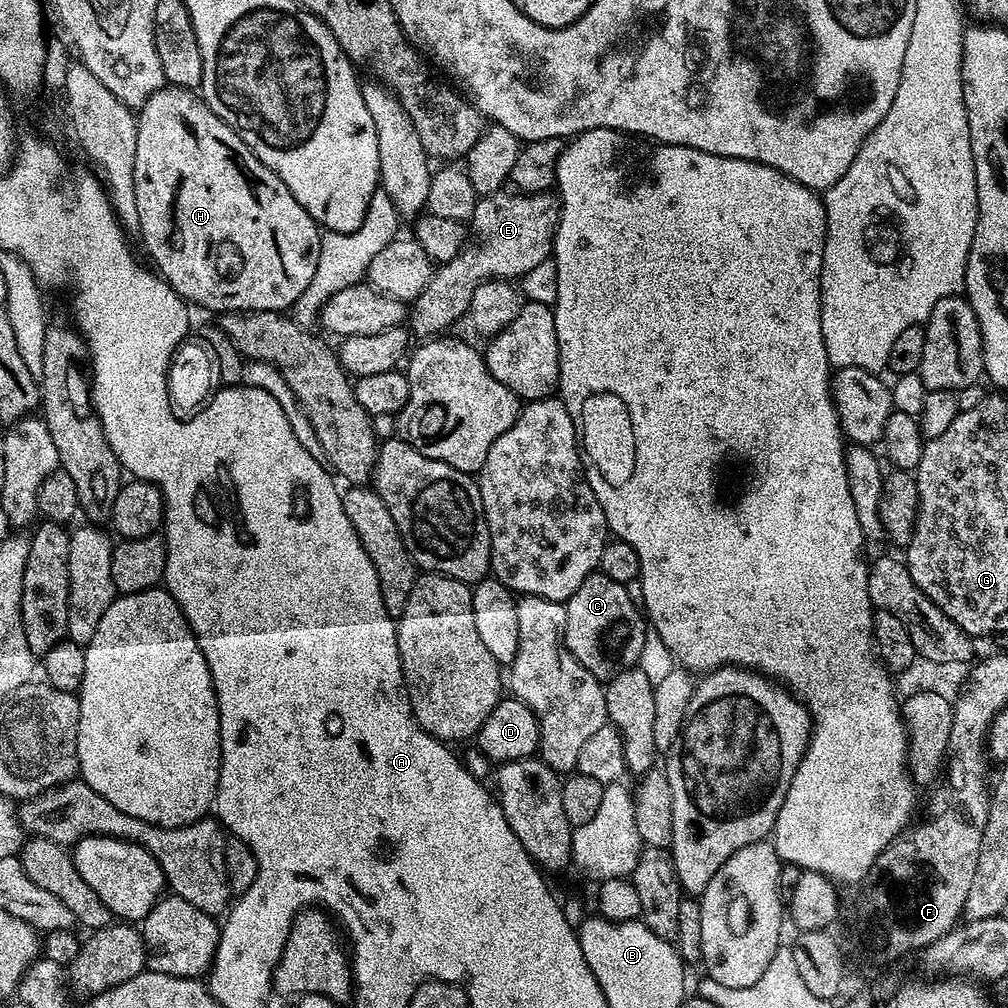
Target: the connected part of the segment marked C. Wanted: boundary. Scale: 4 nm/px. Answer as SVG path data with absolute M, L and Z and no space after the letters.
M597 570L584 579L582 586L578 586L564 604L564 645L576 661L601 682L611 680L625 668L639 665L642 646L650 634L645 613L638 607L634 596L632 601L628 591L625 585L614 582L614 578L606 578Z

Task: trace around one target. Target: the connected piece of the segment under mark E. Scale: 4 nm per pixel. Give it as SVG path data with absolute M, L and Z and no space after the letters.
M501 190L479 197L470 221L470 228L476 231L476 241L465 246L449 264L439 265L433 271L431 282L411 305L411 335L432 338L451 329L448 327L459 316L463 317L467 313L470 298L474 298L474 290L481 282L512 282L525 276L538 263L549 260L556 237L556 226L559 223L560 205L557 197L548 192L529 194L519 190Z

